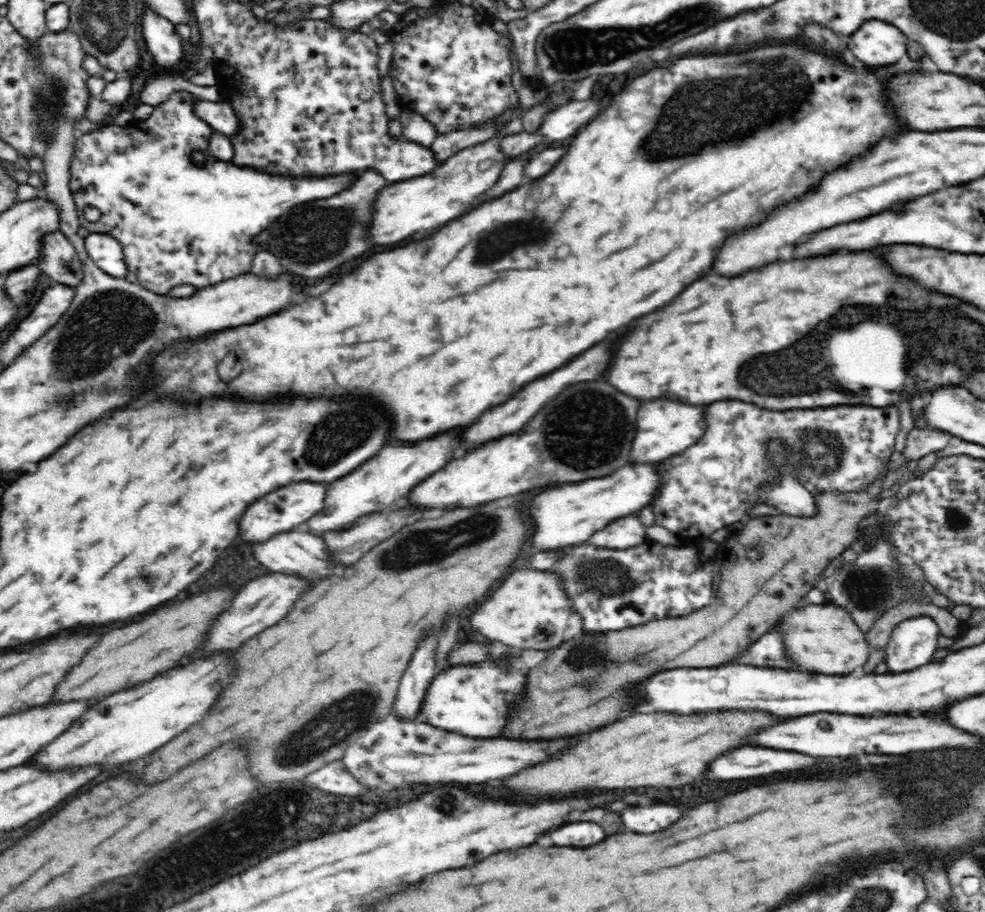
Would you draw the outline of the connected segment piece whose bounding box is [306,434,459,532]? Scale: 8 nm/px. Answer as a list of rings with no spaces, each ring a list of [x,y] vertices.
[[[442,434],[432,440],[422,440],[422,442],[412,442],[408,444],[390,444],[380,450],[378,456],[372,456],[366,460],[362,466],[358,466],[354,472],[348,476],[342,476],[340,480],[334,480],[328,484],[326,498],[324,498],[324,508],[316,516],[312,516],[306,524],[308,528],[316,532],[330,532],[330,530],[342,530],[350,526],[356,520],[361,519],[366,514],[385,511],[388,506],[392,508],[393,504],[406,496],[407,492],[414,488],[420,481],[426,480],[426,477],[432,476],[438,468],[444,468],[450,456],[450,442],[459,440],[450,440],[454,434]]]

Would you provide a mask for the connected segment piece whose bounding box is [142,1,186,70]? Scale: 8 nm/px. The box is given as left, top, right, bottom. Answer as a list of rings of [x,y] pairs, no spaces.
[[[143,2],[142,36],[155,65],[162,68],[182,70],[180,66],[186,54],[182,37],[176,33],[175,24],[152,11]]]

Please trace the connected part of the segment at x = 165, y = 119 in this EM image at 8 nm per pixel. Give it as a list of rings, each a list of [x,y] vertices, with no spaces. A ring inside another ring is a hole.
[[[186,90],[176,91],[170,94],[166,102],[157,104],[152,114],[143,120],[133,120],[129,125],[118,126],[111,122],[104,123],[103,127],[96,131],[84,133],[78,138],[76,154],[72,162],[70,162],[70,184],[69,189],[74,197],[74,202],[79,216],[79,226],[83,226],[90,233],[106,233],[113,236],[122,245],[124,261],[128,270],[136,274],[138,283],[146,289],[159,295],[166,295],[168,292],[178,287],[180,284],[192,284],[196,290],[214,286],[220,281],[226,280],[226,276],[238,276],[238,272],[247,273],[251,270],[254,254],[258,252],[256,248],[252,248],[252,238],[256,234],[260,234],[262,230],[266,230],[278,216],[282,216],[286,212],[286,208],[292,208],[300,202],[308,202],[308,200],[318,200],[318,198],[328,198],[334,196],[334,192],[344,190],[356,176],[338,176],[338,180],[318,180],[318,184],[294,184],[296,178],[286,178],[284,176],[265,174],[265,172],[250,172],[250,167],[240,168],[240,166],[231,161],[221,161],[209,153],[209,140],[213,128],[203,120],[200,120],[193,112],[194,100],[198,97],[193,96],[191,92]],[[94,206],[100,210],[100,218],[97,222],[89,222],[84,217],[84,208]]]

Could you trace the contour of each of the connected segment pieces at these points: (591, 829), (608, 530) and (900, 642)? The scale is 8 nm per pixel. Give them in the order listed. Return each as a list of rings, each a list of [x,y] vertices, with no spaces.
[[[574,822],[552,832],[552,840],[556,846],[574,844],[574,848],[582,848],[582,846],[598,844],[598,840],[604,840],[604,838],[606,834],[602,826],[598,826],[596,822]]]
[[[632,515],[610,522],[596,534],[590,535],[590,540],[586,543],[592,543],[596,547],[627,549],[646,542],[649,533],[640,519]]]
[[[928,616],[902,620],[885,647],[890,673],[905,673],[930,663],[933,652],[944,642],[938,625]]]

